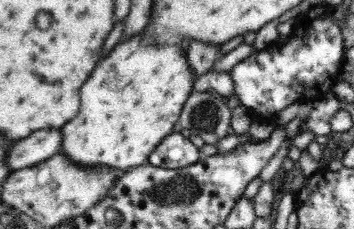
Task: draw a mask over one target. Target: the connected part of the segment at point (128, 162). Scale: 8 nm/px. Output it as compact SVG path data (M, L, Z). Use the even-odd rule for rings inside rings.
M140 36L118 44L108 56L100 59L94 72L81 86L81 105L79 112L61 128L60 154L67 156L78 166L100 166L108 169L130 171L147 164L150 153L174 130L178 129L181 110L193 93L192 85L198 78L187 63L186 48L180 46L148 46Z

